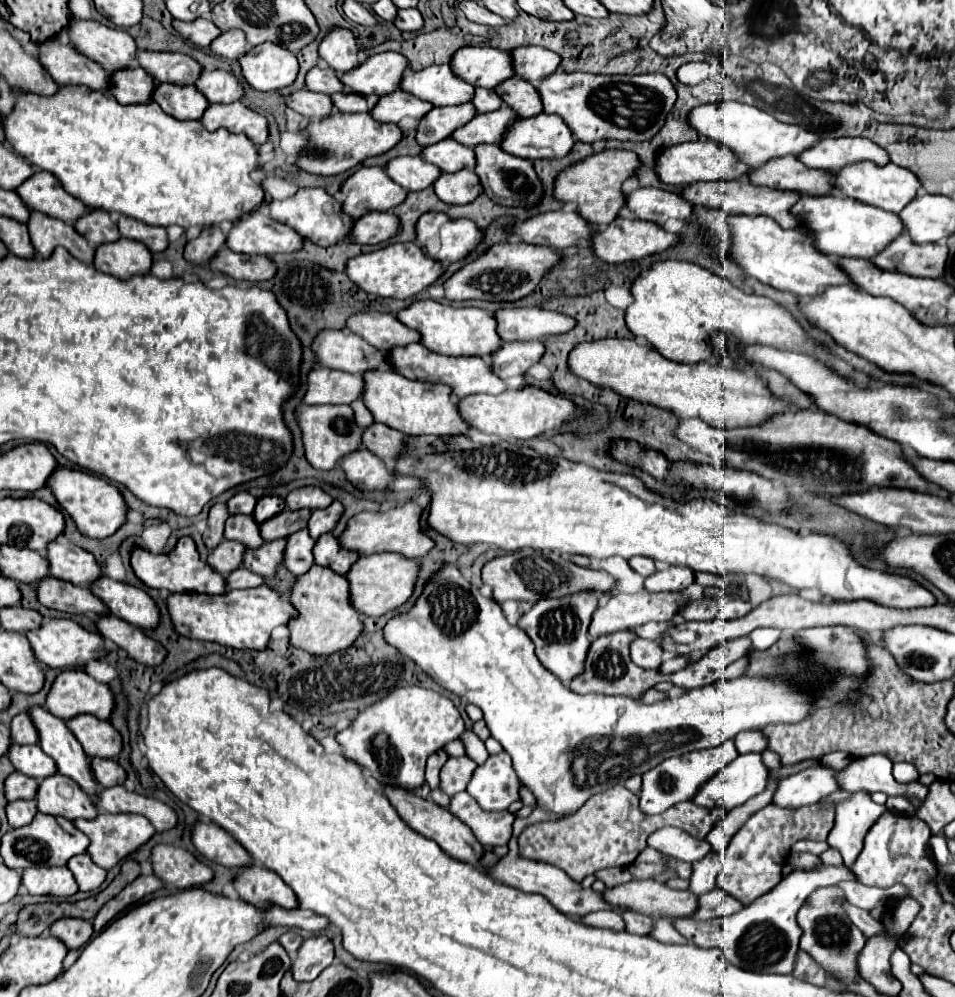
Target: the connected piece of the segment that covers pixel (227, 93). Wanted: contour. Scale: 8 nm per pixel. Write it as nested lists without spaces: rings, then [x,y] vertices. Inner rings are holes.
[[[203,70],[201,78],[195,82],[195,86],[207,96],[209,102],[217,102],[217,104],[231,104],[243,98],[245,90],[243,84],[225,70]]]

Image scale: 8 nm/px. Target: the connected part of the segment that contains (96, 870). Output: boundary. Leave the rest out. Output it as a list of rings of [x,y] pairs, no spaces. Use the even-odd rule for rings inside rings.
[[[87,854],[71,858],[67,866],[73,872],[73,876],[75,876],[77,884],[79,884],[79,890],[83,890],[83,892],[97,890],[103,884],[105,876],[107,876],[107,870],[99,868]]]

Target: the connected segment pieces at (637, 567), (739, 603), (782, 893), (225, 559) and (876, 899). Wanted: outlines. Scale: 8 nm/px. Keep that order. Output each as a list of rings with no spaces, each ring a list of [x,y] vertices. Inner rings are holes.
[[[643,556],[631,558],[631,560],[629,560],[629,566],[631,566],[637,574],[641,574],[643,578],[647,578],[647,576],[651,576],[651,574],[655,572],[655,562],[651,562],[651,558],[643,558]]]
[[[727,600],[727,602],[721,606],[719,614],[721,614],[723,620],[731,620],[731,618],[739,618],[739,616],[749,614],[751,608],[753,608],[753,606],[751,606],[749,602],[745,602],[745,600]]]
[[[821,866],[811,872],[795,870],[789,876],[785,876],[771,892],[763,894],[753,904],[739,910],[739,914],[731,914],[727,918],[715,918],[715,920],[675,918],[673,926],[685,938],[689,938],[693,944],[701,948],[721,948],[725,958],[743,970],[763,972],[763,974],[791,974],[795,968],[797,950],[799,950],[801,928],[795,916],[801,904],[817,886],[839,884],[841,880],[857,880],[857,878],[847,866]]]
[[[223,540],[209,556],[207,562],[223,576],[231,574],[231,570],[237,570],[243,562],[243,554],[245,554],[245,546],[241,542],[231,542],[231,540]]]
[[[841,882],[839,884],[847,896],[847,902],[851,906],[857,906],[857,908],[863,908],[863,910],[873,910],[877,906],[883,906],[887,898],[895,896],[903,896],[907,894],[907,888],[905,886],[891,886],[887,890],[883,888],[869,888],[861,882]]]

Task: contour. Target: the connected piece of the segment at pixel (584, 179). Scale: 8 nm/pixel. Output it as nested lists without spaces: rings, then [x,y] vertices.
[[[603,150],[595,156],[585,158],[581,164],[575,164],[565,172],[561,172],[555,182],[555,196],[561,202],[577,202],[579,214],[587,222],[605,228],[619,216],[619,210],[625,206],[625,192],[621,190],[621,186],[627,178],[637,174],[639,166],[641,162],[635,152]]]

